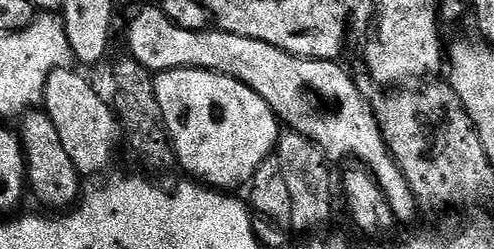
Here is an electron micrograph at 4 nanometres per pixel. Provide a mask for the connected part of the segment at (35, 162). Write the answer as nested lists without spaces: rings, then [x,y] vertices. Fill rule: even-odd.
[[[45,112],[27,113],[21,122],[20,137],[26,160],[29,189],[32,194],[34,190],[35,196],[44,205],[54,209],[51,211],[69,211],[83,197],[82,182],[84,182],[84,178],[79,174],[76,164],[72,164],[72,156],[68,156],[68,151],[64,148],[63,141],[60,140],[60,132],[56,130],[56,124]]]

